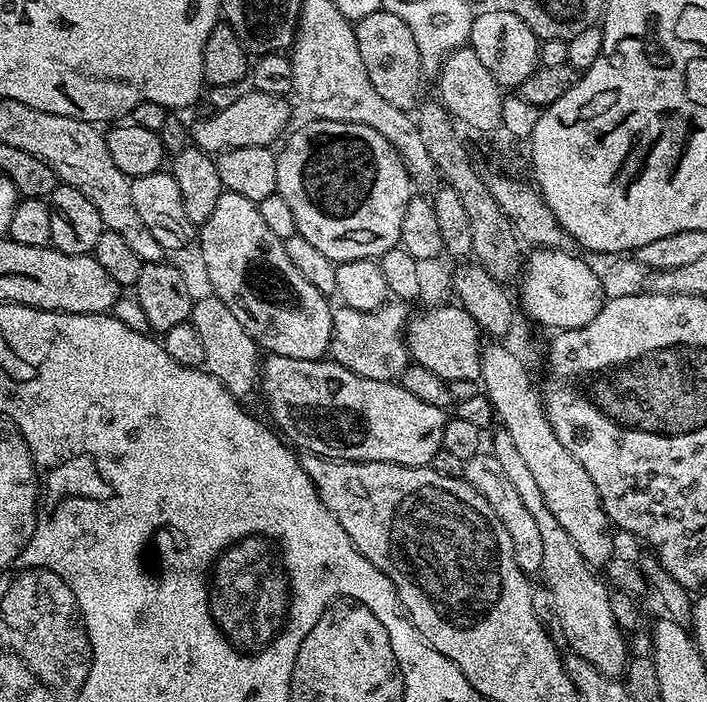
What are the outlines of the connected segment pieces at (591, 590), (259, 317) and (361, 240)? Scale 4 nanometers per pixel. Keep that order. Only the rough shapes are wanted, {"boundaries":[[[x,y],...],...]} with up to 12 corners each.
{"boundaries":[[[501,428],[490,445],[542,538],[565,642],[602,676],[630,657],[609,585],[578,554]],[[221,192],[199,225],[211,291],[265,353],[329,355],[333,305]],[[319,118],[283,141],[276,192],[336,265],[400,243],[396,147]]]}

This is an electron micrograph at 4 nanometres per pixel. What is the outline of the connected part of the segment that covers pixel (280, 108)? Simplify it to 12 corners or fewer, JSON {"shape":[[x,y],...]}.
{"shape":[[245,91],[193,126],[209,154],[267,148],[285,135],[283,96]]}

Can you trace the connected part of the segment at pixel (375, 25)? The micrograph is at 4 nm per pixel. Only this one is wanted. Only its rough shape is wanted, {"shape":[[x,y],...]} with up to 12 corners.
{"shape":[[383,10],[355,21],[370,82],[390,106],[421,103],[418,45]]}

